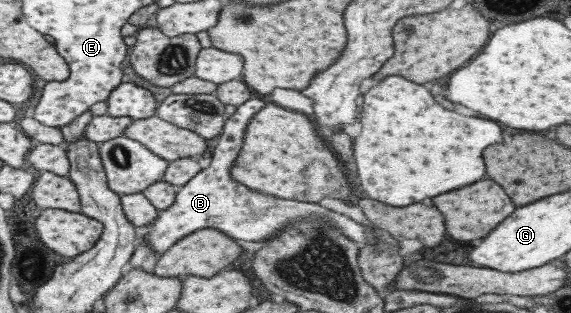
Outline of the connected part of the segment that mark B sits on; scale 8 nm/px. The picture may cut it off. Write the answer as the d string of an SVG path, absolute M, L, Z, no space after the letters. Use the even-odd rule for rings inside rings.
M248 98L244 103L236 106L236 110L228 116L228 119L225 119L224 127L215 140L216 145L212 149L208 167L201 169L191 180L177 187L172 204L164 210L158 211L158 216L151 223L136 230L138 241L141 238L141 241L147 244L156 256L166 252L174 243L186 238L186 235L194 234L202 229L214 229L234 241L264 242L274 238L287 226L297 223L300 219L306 219L306 217L320 219L320 221L329 220L329 225L335 228L339 235L352 241L358 247L362 243L377 243L377 235L372 233L372 229L368 225L357 223L340 213L324 209L317 203L275 198L256 190L250 190L230 179L230 166L242 146L242 136L244 136L242 133L246 130L244 127L246 127L246 123L250 122L248 119L258 112L258 109L262 109L265 103L266 101L259 98Z

